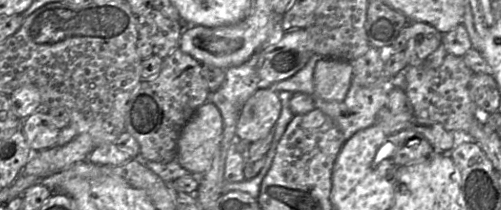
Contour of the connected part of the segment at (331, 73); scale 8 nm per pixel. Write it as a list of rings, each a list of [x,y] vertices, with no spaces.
[[[329,57],[321,58],[314,68],[313,97],[326,101],[342,101],[349,90],[352,77],[351,62]]]

